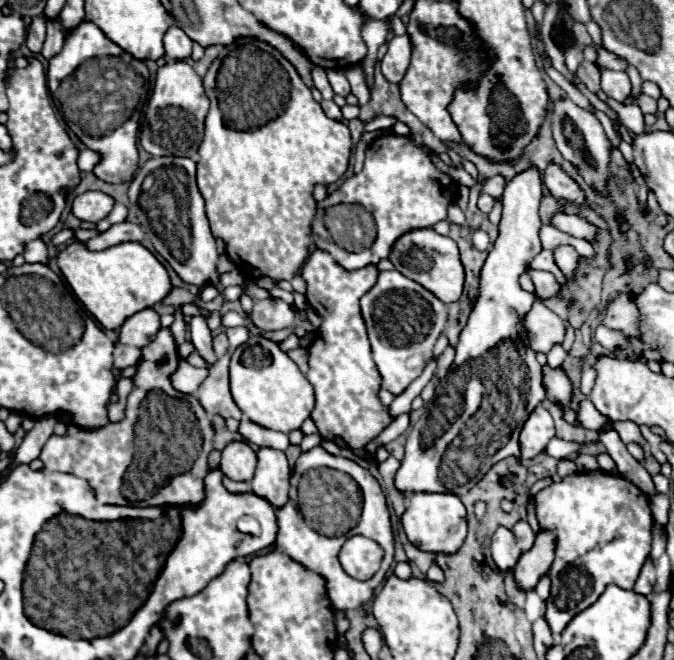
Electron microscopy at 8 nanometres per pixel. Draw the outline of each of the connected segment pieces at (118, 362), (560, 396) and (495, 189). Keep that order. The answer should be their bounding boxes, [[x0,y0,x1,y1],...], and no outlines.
[[114,345,140,369],[544,365,572,405],[481,175,506,201]]

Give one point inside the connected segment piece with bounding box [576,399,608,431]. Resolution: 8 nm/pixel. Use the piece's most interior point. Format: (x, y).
(588, 417)

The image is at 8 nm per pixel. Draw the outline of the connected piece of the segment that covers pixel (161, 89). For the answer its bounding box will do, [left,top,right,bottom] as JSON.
[140,61,208,159]

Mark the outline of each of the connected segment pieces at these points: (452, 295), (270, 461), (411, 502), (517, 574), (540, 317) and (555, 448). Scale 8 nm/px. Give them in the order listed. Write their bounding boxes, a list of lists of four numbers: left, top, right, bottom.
[[388,229,464,303],[252,447,290,507],[402,493,466,553],[512,531,554,591],[524,301,564,353],[544,437,589,458]]

